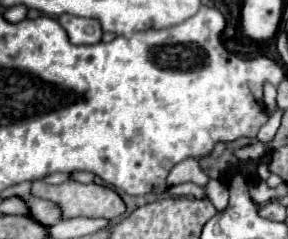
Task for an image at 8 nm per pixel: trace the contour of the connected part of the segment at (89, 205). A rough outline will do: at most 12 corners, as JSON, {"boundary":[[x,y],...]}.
{"boundary":[[34,181],[32,195],[56,201],[64,219],[116,219],[126,205],[96,183]]}

